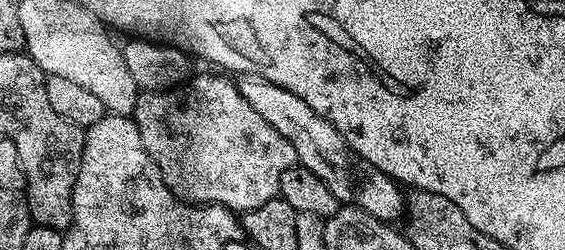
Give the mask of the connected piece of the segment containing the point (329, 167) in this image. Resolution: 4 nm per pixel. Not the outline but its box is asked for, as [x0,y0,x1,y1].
[233,73,405,223]

